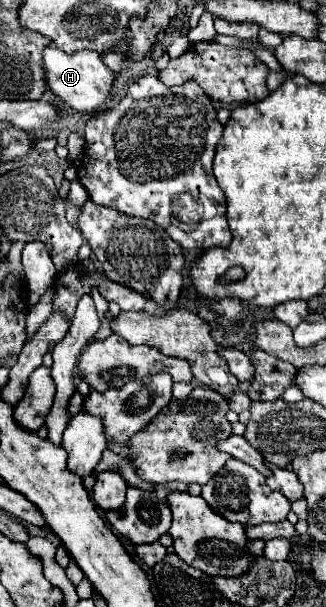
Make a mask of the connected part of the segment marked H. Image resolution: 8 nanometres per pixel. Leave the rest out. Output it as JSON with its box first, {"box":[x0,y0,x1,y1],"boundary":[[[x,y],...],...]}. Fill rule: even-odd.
{"box":[42,46,116,112],"boundary":[[[54,46],[44,48],[44,58],[42,58],[42,70],[44,70],[44,80],[48,90],[58,96],[62,102],[70,104],[78,112],[94,112],[108,100],[108,92],[116,80],[116,72],[106,68],[100,60],[98,52],[92,50],[80,50],[74,54],[60,52]]]}

